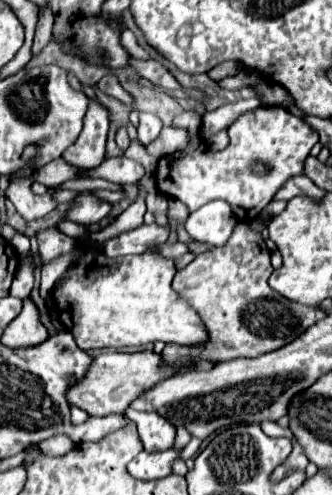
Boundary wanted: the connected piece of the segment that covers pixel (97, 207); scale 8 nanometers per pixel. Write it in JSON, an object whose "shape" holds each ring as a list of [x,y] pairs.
{"shape":[[[82,192],[82,196],[78,198],[78,204],[66,214],[66,220],[90,226],[90,224],[98,224],[104,216],[108,216],[108,212],[110,212],[108,202],[98,200],[90,192]]]}

